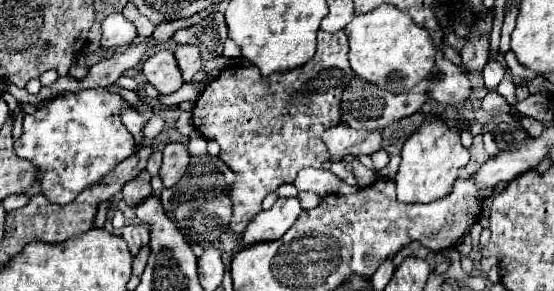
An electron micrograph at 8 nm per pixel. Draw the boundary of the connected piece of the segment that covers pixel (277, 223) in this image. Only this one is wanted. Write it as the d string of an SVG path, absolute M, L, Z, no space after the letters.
M279 197L269 211L261 211L249 221L247 229L243 231L243 237L241 237L237 251L245 249L249 245L261 243L261 241L281 239L285 235L285 231L297 221L301 211L303 209L301 209L297 197L293 197L293 199Z

